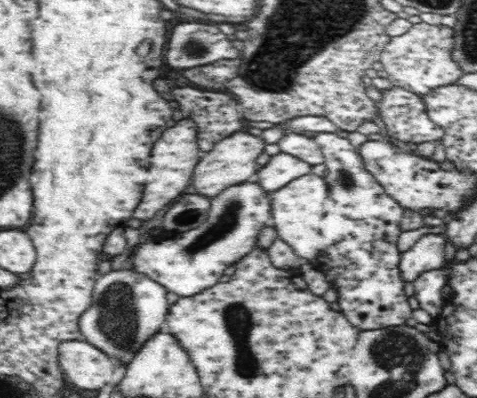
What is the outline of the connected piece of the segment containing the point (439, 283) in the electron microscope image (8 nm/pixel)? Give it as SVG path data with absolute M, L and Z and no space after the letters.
M441 269L428 270L413 282L414 297L420 303L420 309L425 310L432 318L436 318L445 306L442 290L446 284L447 280Z

